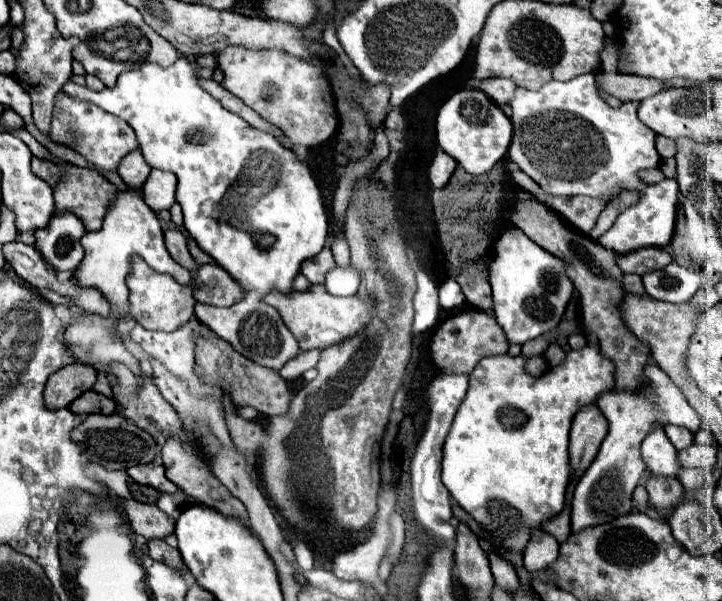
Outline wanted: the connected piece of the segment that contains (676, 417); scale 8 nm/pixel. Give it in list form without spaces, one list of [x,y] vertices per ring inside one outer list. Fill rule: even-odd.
[[[650,362],[644,368],[646,384],[638,386],[636,390],[620,390],[620,392],[604,392],[596,406],[608,420],[610,428],[600,446],[598,456],[580,478],[574,500],[572,500],[572,532],[580,532],[586,526],[596,526],[610,522],[622,514],[628,514],[632,508],[632,492],[646,470],[646,464],[640,456],[640,444],[660,424],[676,424],[684,426],[692,432],[702,428],[702,420],[694,408],[686,402],[682,390],[654,364]]]

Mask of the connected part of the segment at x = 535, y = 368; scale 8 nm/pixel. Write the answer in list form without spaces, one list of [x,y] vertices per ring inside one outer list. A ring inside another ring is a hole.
[[[536,356],[536,358],[528,358],[528,364],[526,364],[526,370],[532,374],[532,376],[540,376],[542,372],[548,370],[548,362],[544,360],[544,356]]]

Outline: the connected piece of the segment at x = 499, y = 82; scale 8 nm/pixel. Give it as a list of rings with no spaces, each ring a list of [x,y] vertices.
[[[490,78],[490,80],[480,80],[478,88],[482,88],[484,94],[488,94],[498,106],[506,106],[516,90],[516,84],[512,84],[512,80],[508,78]]]

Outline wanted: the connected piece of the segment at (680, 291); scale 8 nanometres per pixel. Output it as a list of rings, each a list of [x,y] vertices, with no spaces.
[[[670,262],[662,270],[654,270],[642,276],[646,292],[664,302],[688,302],[700,290],[702,280],[694,270],[688,270],[676,262]]]

